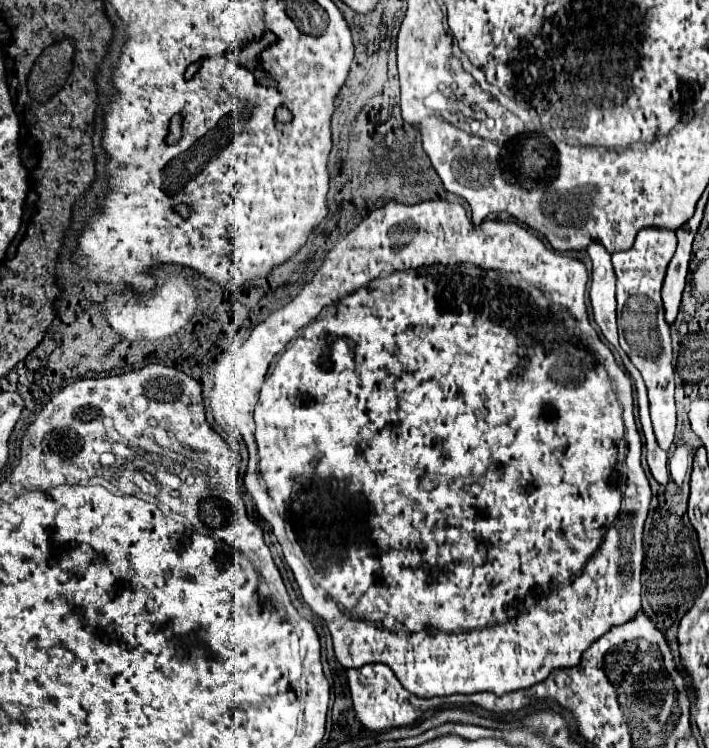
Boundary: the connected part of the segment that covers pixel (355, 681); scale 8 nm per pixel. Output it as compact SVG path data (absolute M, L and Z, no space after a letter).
M369 663L363 667L347 669L347 681L349 691L353 699L353 709L357 719L369 729L369 731L383 731L393 727L405 727L415 723L421 717L421 699L413 693L409 693L395 677L395 673L381 663Z

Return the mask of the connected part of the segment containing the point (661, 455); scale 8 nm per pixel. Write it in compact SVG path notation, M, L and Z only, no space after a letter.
M653 441L645 443L647 447L647 465L651 469L651 475L655 477L655 481L659 485L667 485L669 483L669 467L667 467L667 453Z

